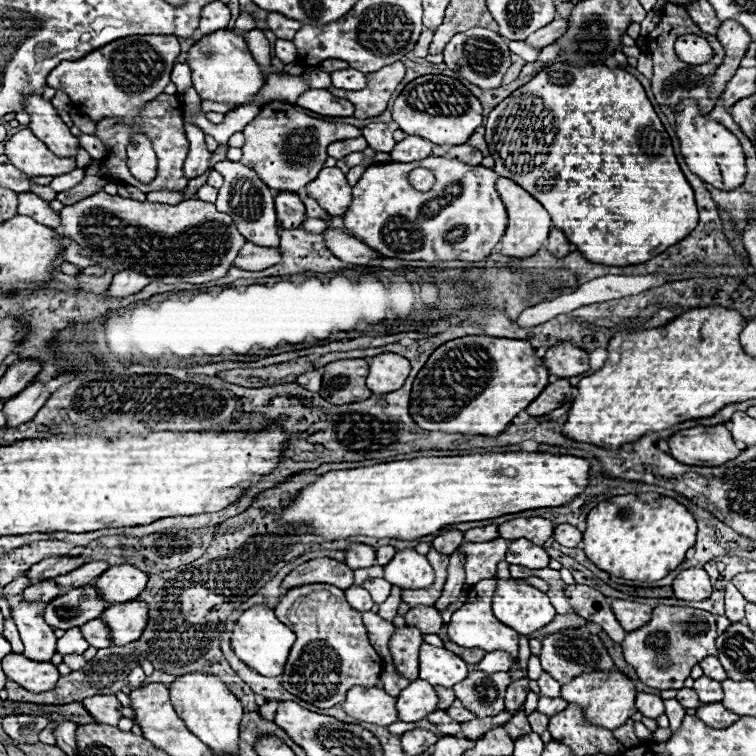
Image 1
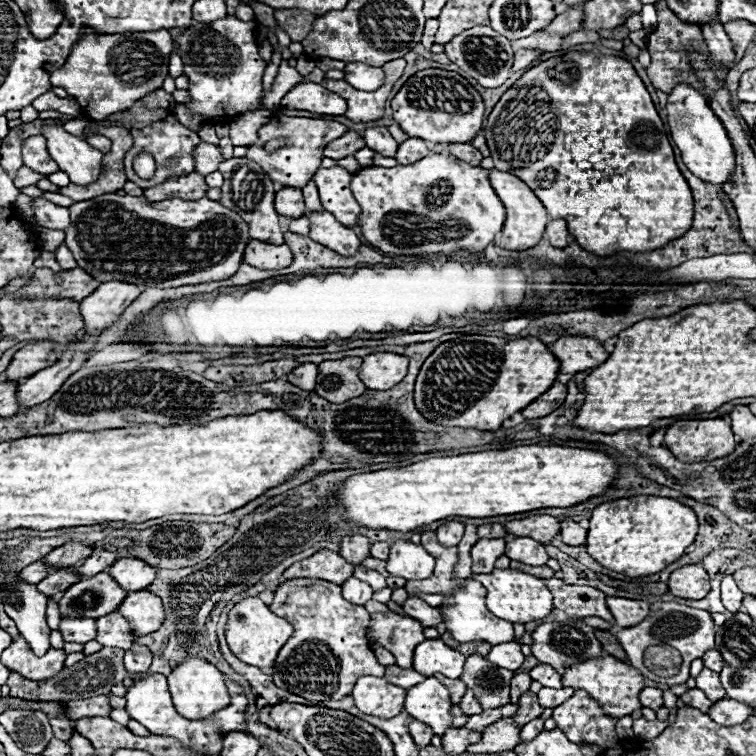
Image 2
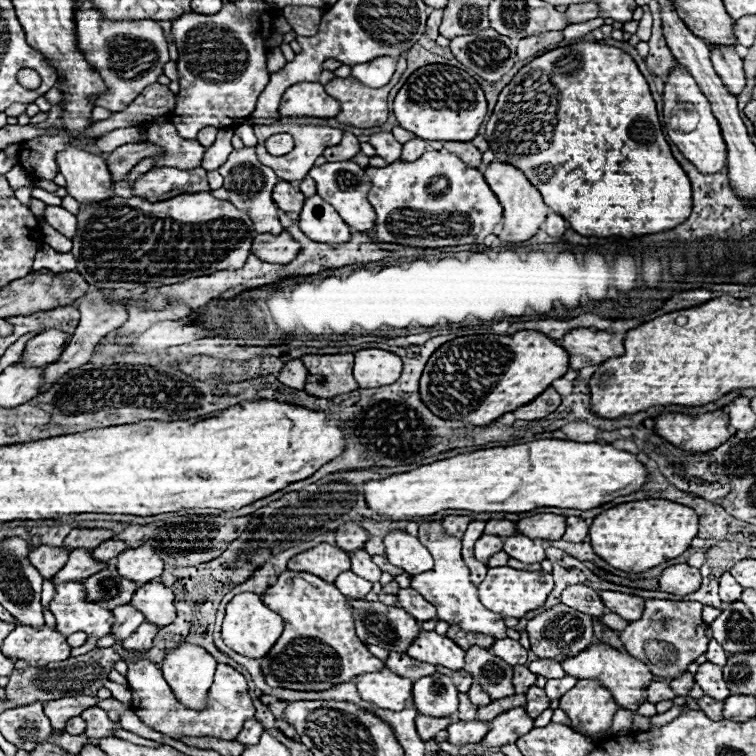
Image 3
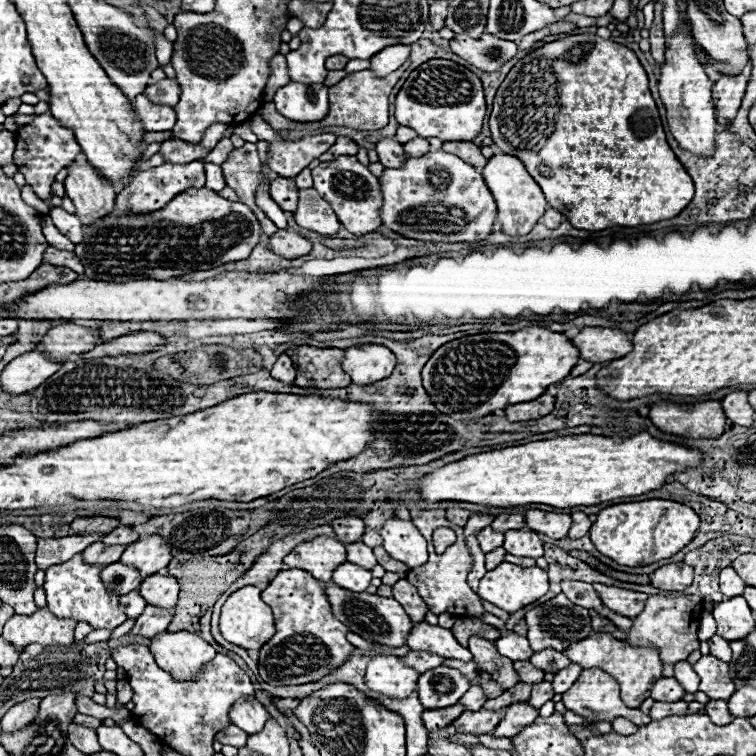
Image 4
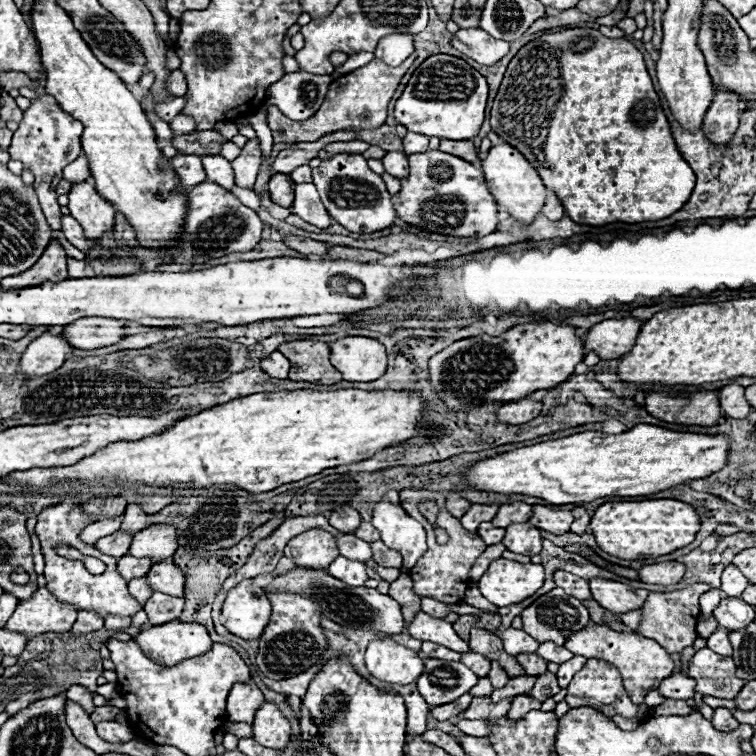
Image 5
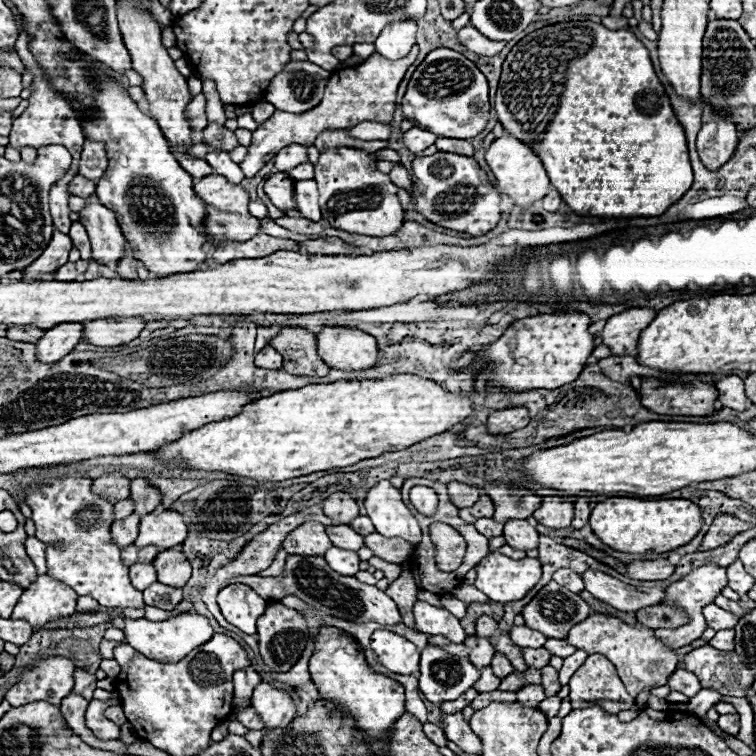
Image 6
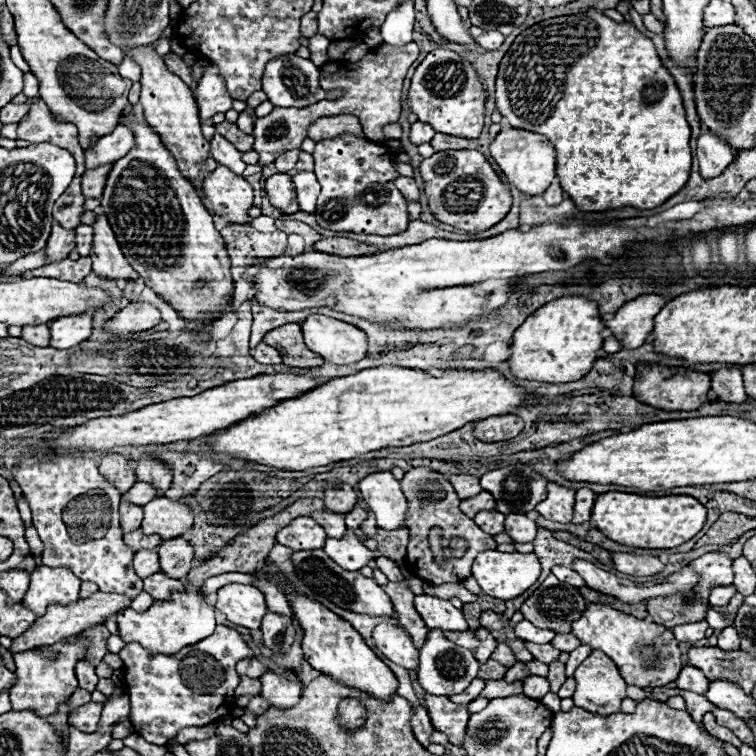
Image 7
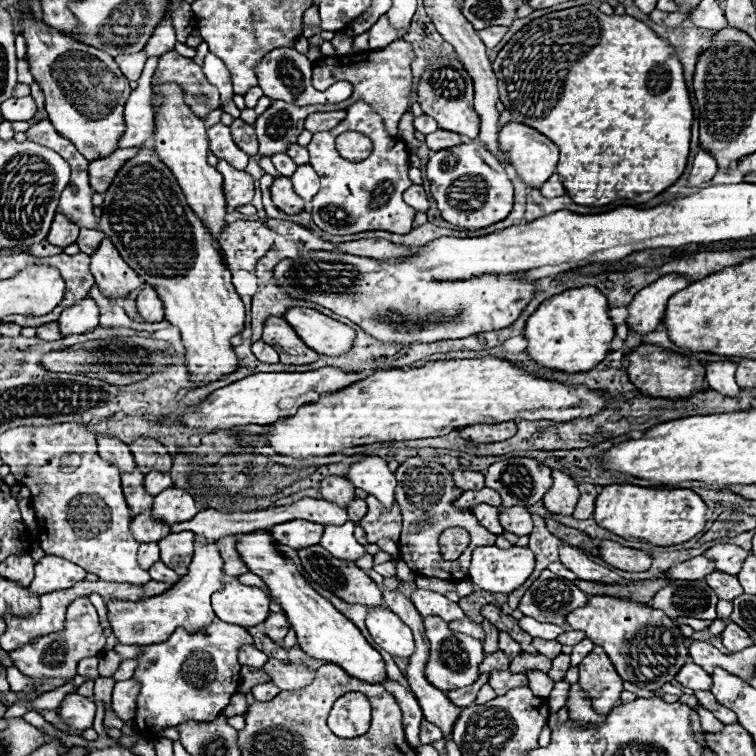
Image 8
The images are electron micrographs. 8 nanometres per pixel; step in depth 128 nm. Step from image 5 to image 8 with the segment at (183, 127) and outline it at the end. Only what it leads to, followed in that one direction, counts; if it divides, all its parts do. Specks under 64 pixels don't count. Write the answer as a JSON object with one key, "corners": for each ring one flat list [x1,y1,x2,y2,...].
{"corners":[[208,52,208,56,204,59,202,67,203,73,206,74,208,82,214,84,220,92,220,102,226,104,232,100,234,90,232,90,232,82,230,82,230,72,225,64,217,56]]}

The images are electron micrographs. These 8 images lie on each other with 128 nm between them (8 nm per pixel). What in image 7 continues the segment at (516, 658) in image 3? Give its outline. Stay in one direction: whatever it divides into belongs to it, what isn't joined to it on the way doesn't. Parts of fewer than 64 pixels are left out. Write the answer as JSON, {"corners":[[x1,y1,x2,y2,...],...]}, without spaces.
{"corners":[[522,620,514,626,514,634,518,638,522,638,524,642,536,642,536,644,548,644,552,638,554,638,554,632,552,630,542,630,542,628,536,628,534,624,530,624,528,620]]}

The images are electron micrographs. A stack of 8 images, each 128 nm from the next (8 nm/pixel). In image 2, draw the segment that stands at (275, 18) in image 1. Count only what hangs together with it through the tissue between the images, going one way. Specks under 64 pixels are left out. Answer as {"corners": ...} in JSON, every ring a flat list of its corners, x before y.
{"corners":[[276,10,274,16,292,42,302,42,304,36,312,30,312,22,316,20,314,14,308,14,304,10]]}

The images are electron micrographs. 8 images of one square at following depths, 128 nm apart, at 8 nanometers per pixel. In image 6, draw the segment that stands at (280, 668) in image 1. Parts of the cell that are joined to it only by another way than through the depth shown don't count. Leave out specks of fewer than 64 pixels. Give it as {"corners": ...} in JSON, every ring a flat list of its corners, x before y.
{"corners":[[230,584,220,590,218,606,232,626,244,634,256,634,256,620,264,614,268,600,258,596,250,586]]}

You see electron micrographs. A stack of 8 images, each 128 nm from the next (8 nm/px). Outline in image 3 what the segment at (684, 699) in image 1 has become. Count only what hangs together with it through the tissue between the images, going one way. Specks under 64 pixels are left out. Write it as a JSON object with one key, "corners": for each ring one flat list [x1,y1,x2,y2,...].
{"corners":[[702,696,696,700,696,704,700,706,700,710,704,710,704,714,708,714,708,718,712,720,722,720,722,706,724,702,718,702,714,698,708,698,708,696]]}

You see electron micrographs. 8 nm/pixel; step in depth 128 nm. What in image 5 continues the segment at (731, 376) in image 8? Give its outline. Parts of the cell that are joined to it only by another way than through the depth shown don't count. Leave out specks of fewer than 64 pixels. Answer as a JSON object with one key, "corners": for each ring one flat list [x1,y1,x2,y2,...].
{"corners":[[738,384,724,386,718,392,718,398,720,398,720,406,722,406,724,414,730,416,730,418,742,420,742,418,748,418,750,412,752,412,752,406,744,398,744,388,738,386]]}

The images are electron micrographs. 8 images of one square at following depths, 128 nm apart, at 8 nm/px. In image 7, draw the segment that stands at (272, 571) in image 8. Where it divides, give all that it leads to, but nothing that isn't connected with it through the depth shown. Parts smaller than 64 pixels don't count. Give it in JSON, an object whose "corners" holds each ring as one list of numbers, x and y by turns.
{"corners":[[288,596,288,602,294,610,296,620,304,628,302,650,304,650,304,658,310,662,314,670,318,670,324,676,330,676,332,680,344,686,362,690,382,702,390,700,396,694,398,680,392,674,392,670,366,646,364,638,346,620,342,620,322,604,310,600,308,596]]}

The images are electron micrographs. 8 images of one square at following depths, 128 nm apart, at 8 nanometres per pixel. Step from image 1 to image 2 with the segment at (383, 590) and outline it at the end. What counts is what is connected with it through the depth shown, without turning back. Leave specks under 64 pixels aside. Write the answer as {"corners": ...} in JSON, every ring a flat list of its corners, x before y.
{"corners":[[358,564,358,566,356,566,354,576,356,576,356,578,360,578,362,582,368,582,368,584,372,586,372,590,374,590,374,592,378,592,378,590,386,588,386,578,384,578,382,574,374,572,374,570,366,570,362,564]]}

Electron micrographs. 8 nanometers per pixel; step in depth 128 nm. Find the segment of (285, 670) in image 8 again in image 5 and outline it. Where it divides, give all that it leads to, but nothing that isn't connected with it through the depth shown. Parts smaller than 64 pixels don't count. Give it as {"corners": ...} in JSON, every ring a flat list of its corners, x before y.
{"corners":[[266,702,256,712,256,722,252,724,252,738,272,750,284,750,290,742,290,724,284,714,270,702]]}

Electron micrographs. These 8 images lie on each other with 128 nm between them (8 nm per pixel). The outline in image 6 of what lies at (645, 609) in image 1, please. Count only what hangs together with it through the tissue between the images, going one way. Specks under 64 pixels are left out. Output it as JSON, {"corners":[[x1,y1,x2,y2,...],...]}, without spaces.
{"corners":[[588,570,582,574,582,578,586,584,586,590,594,598,598,598,598,600,606,602,608,606,622,610,622,612,636,612,636,610,642,610,644,606,658,604,664,596,662,588,660,588,660,592,654,592,654,594,638,592,634,586,624,584,624,582,604,574,604,572]]}

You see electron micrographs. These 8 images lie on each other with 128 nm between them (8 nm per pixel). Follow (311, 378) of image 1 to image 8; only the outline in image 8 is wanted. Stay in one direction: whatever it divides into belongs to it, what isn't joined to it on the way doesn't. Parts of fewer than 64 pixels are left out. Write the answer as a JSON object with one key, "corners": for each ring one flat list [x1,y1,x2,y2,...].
{"corners":[[262,340,252,344,252,352,260,362,266,362,266,364,276,364,278,362,278,352,272,346,268,346,266,342,262,342]]}

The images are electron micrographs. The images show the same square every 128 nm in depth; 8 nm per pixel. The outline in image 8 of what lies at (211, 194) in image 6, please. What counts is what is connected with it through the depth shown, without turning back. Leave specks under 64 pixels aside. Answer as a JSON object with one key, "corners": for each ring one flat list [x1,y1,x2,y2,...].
{"corners":[[220,160,218,166,220,174,224,176,224,184,222,184,222,192,226,198,226,204,230,210,250,204,254,198,254,180,250,174,232,168,228,162]]}

